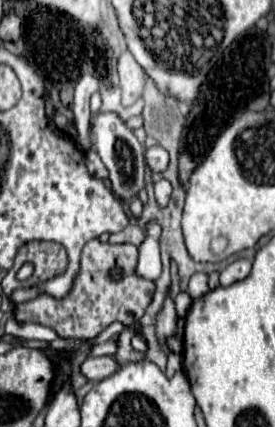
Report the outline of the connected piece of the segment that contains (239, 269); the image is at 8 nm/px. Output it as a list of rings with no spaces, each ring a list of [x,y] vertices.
[[[236,259],[234,263],[230,263],[222,273],[220,273],[220,285],[226,287],[226,285],[232,285],[236,281],[242,281],[248,277],[252,269],[252,261],[248,259]]]

